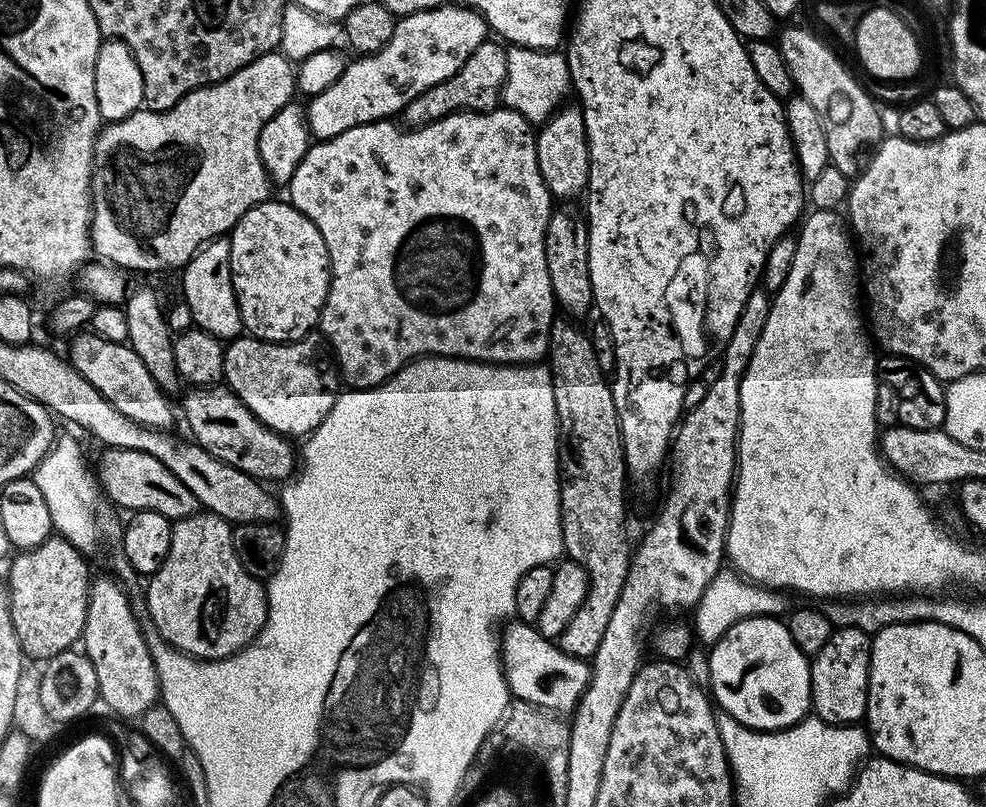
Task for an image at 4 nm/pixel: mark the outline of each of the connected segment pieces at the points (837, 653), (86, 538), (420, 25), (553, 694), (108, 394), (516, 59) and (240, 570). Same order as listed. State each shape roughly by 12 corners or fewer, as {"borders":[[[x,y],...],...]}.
{"borders":[[[836,628],[811,657],[811,711],[868,715],[872,636]],[[57,435],[30,479],[55,535],[91,554],[115,541],[74,437]],[[463,3],[397,19],[306,104],[317,141],[403,113],[489,39]],[[531,624],[503,629],[515,699],[575,713],[592,677]],[[76,340],[74,367],[147,428],[178,420],[129,344]],[[507,49],[503,107],[533,126],[572,88],[559,51]],[[207,510],[175,521],[147,619],[185,656],[241,652],[265,585]]]}

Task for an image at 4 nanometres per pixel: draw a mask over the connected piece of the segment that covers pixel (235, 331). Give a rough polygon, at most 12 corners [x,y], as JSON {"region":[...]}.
{"region":[[228,240],[184,265],[182,299],[195,327],[225,342],[242,325]]}

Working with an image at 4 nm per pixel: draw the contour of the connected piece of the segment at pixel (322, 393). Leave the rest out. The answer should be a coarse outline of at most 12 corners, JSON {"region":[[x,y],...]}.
{"region":[[233,339],[224,380],[261,422],[311,434],[342,391],[332,349]]}

